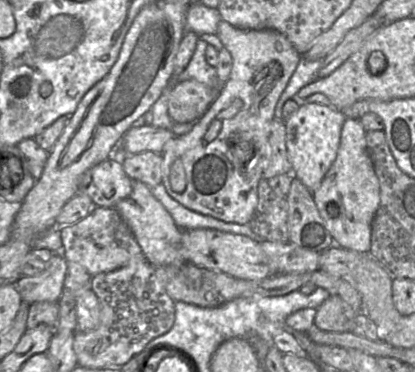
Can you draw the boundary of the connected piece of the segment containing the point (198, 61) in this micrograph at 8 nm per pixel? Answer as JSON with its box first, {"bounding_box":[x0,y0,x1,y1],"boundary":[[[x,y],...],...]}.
{"bounding_box":[172,40,222,96],"boundary":[[[198,40],[194,54],[187,67],[177,75],[173,75],[172,84],[186,80],[196,80],[217,91],[217,96],[222,85],[217,77],[216,68],[211,67],[205,59],[205,51],[208,44]]]}

